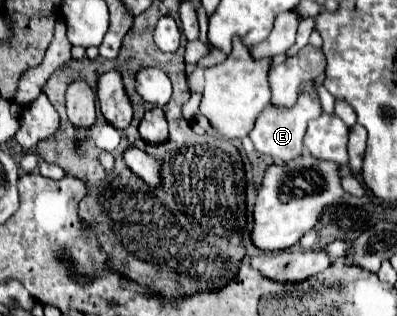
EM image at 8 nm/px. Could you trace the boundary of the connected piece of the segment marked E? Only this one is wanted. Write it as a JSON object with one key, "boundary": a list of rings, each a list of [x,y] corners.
{"boundary":[[[301,92],[295,106],[291,108],[281,108],[281,106],[271,106],[271,104],[265,106],[263,112],[255,120],[253,130],[249,132],[249,138],[253,140],[257,152],[267,154],[273,160],[287,162],[291,158],[297,158],[297,154],[303,154],[303,136],[305,136],[307,122],[317,118],[321,112],[323,112],[321,100],[309,96],[307,92]]]}

